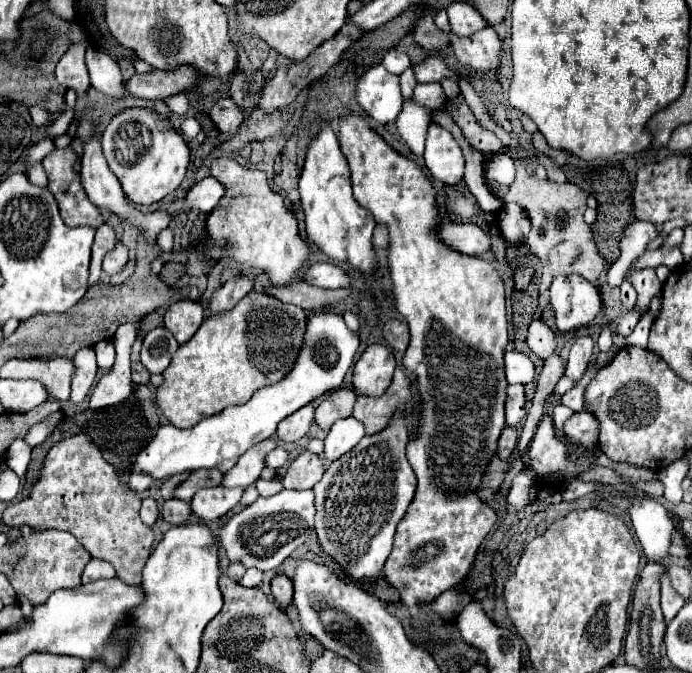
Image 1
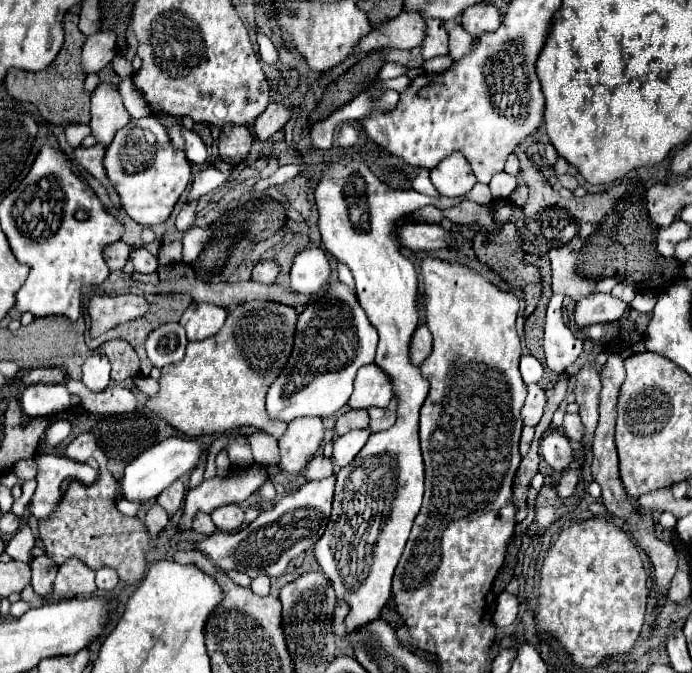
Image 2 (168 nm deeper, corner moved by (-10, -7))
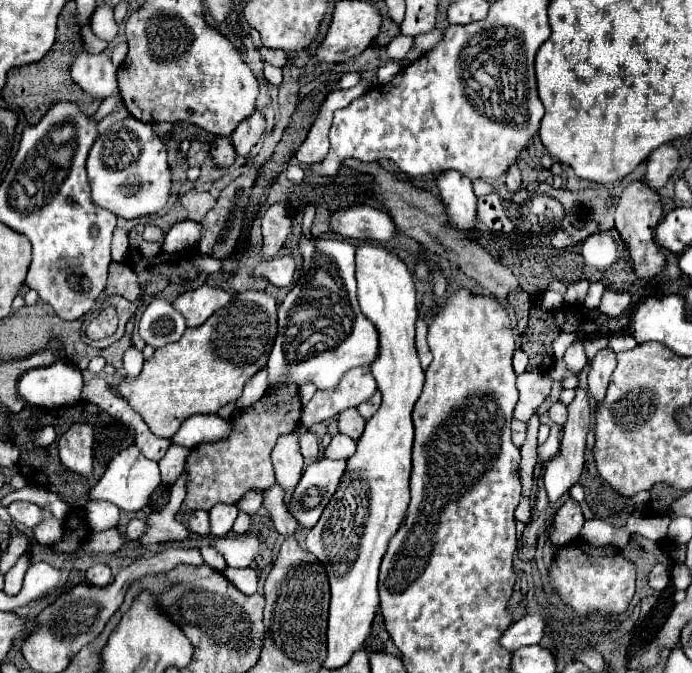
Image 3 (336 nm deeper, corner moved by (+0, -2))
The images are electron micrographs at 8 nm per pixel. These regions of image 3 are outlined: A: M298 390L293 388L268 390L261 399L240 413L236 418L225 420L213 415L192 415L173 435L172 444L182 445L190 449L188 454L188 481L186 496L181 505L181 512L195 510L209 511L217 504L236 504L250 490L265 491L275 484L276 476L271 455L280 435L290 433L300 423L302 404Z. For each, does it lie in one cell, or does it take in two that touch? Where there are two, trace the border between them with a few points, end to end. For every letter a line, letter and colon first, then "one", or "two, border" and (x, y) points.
A: two, border (230, 420), (232, 431), (226, 438), (215, 442), (204, 442), (190, 450)

